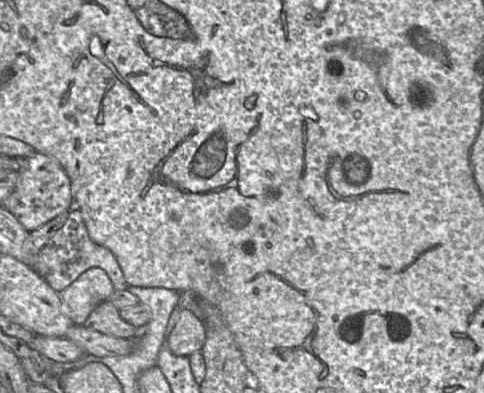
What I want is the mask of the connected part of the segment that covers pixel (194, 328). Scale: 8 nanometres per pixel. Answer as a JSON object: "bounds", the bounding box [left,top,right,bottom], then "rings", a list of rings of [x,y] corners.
{"bounds":[168,308,206,356],"rings":[[[179,308],[180,317],[168,337],[168,346],[177,356],[201,352],[206,339],[202,321],[190,310]]]}

